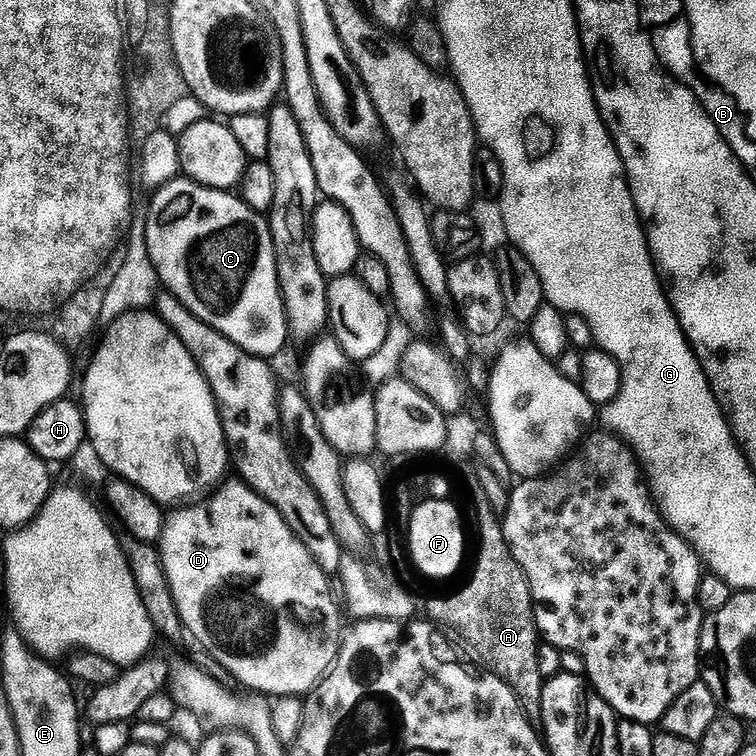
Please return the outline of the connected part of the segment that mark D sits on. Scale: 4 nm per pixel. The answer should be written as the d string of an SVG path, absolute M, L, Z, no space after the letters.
M229 482L223 483L219 490L215 493L217 494L216 498L209 502L208 508L188 508L192 506L184 506L179 510L181 512L176 512L167 517L167 520L164 523L164 537L158 542L158 551L160 554L160 561L164 564L164 577L168 579L168 585L170 590L174 594L174 602L178 606L178 614L182 618L184 625L188 627L195 635L198 637L198 642L202 642L202 646L206 646L206 650L210 655L217 660L220 665L232 675L233 681L238 685L245 684L248 688L253 688L256 692L265 692L266 695L272 696L271 698L279 697L307 697L315 688L320 687L321 682L324 680L324 677L331 672L332 667L336 664L336 660L340 657L340 647L344 643L344 633L346 631L346 623L344 624L344 616L340 613L340 604L336 601L336 596L332 593L332 584L330 581L329 573L323 572L318 566L318 562L310 554L310 550L306 550L304 543L299 540L294 534L294 530L290 530L290 526L286 522L286 518L282 518L282 514L278 514L278 510L270 502L266 502L261 498L260 495L255 492L252 488L248 487L247 484L243 482L235 482L236 484L228 484Z

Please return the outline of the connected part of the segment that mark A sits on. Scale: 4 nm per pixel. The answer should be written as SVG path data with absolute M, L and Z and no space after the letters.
M486 490L470 492L470 500L474 508L481 514L484 524L483 560L480 561L477 568L470 572L468 585L461 592L456 592L453 596L446 597L445 600L430 601L428 612L438 623L453 628L500 675L499 679L516 691L525 712L536 718L540 715L540 699L542 698L545 678L538 670L538 650L542 643L542 637L536 630L536 609L532 606L528 579L522 570L522 566L518 566L518 562L506 542L501 513L494 510Z

